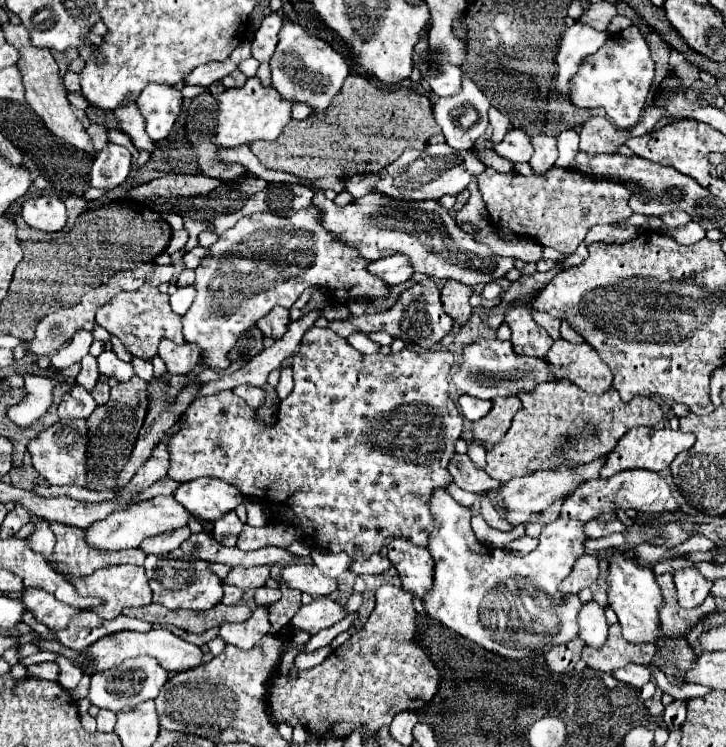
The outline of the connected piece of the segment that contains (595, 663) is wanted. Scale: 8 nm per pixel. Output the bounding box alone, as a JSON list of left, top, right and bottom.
[581,623,657,673]

